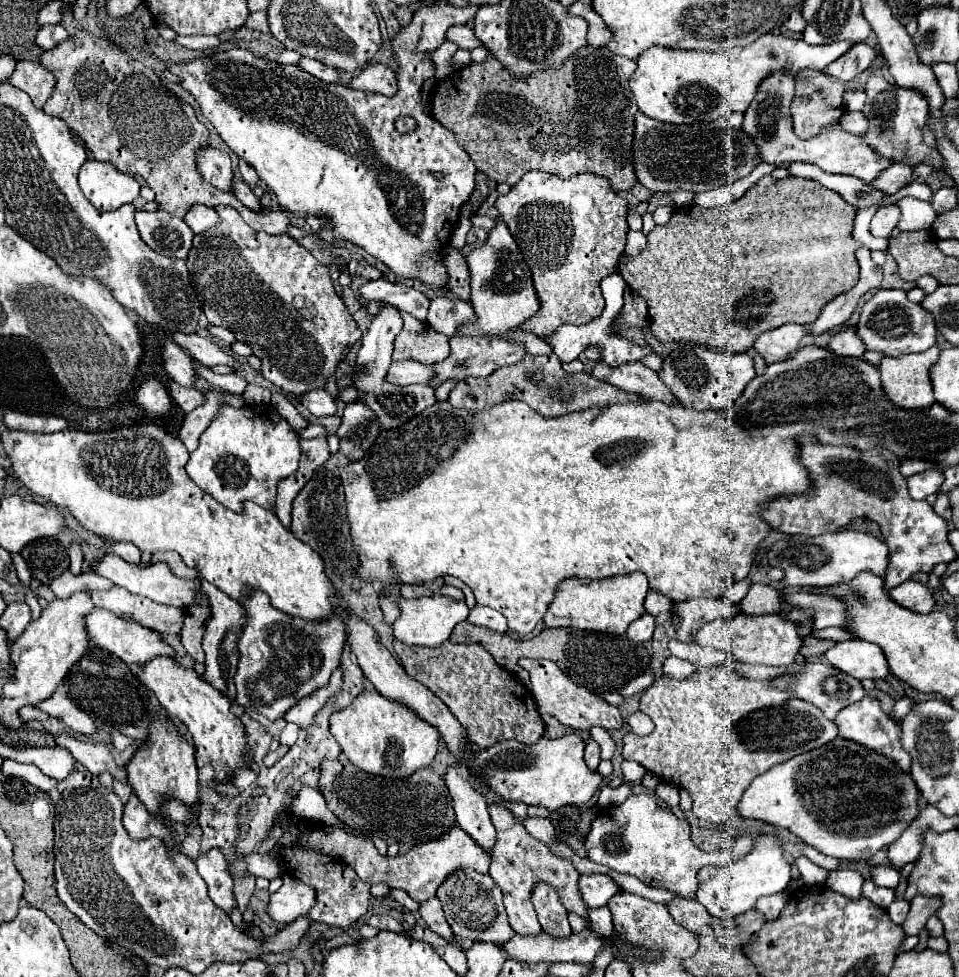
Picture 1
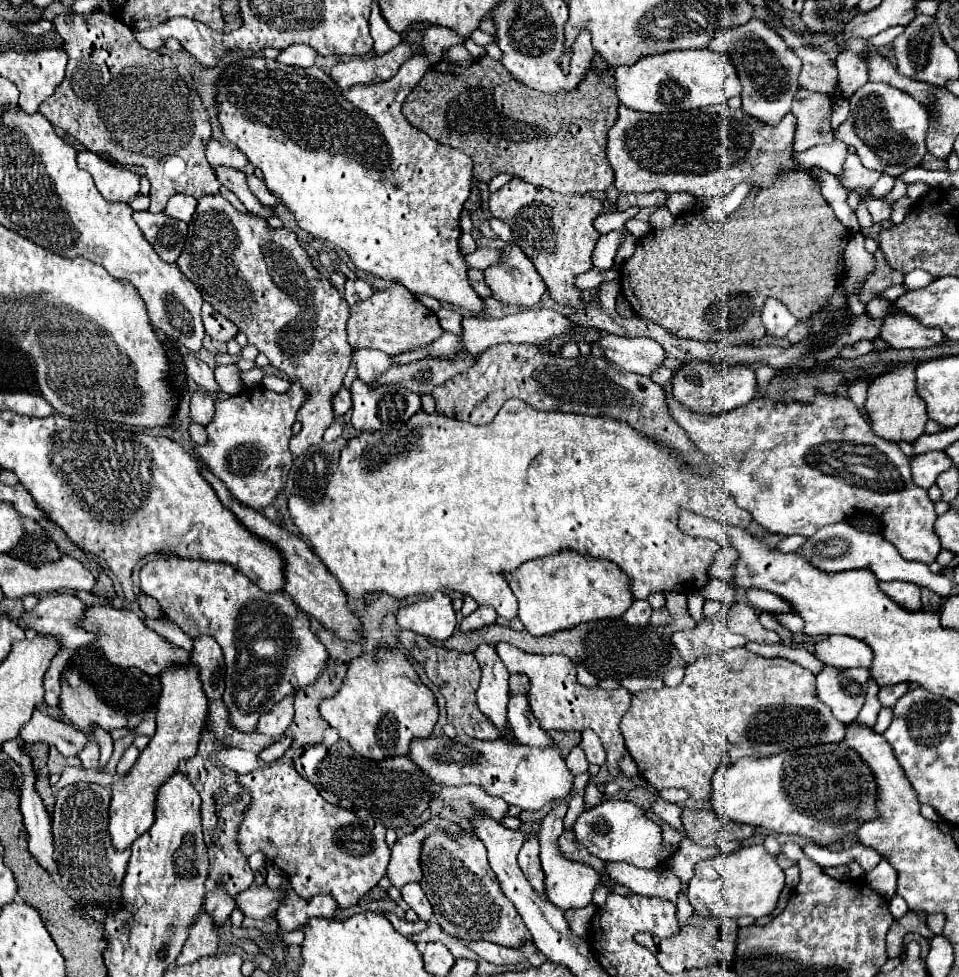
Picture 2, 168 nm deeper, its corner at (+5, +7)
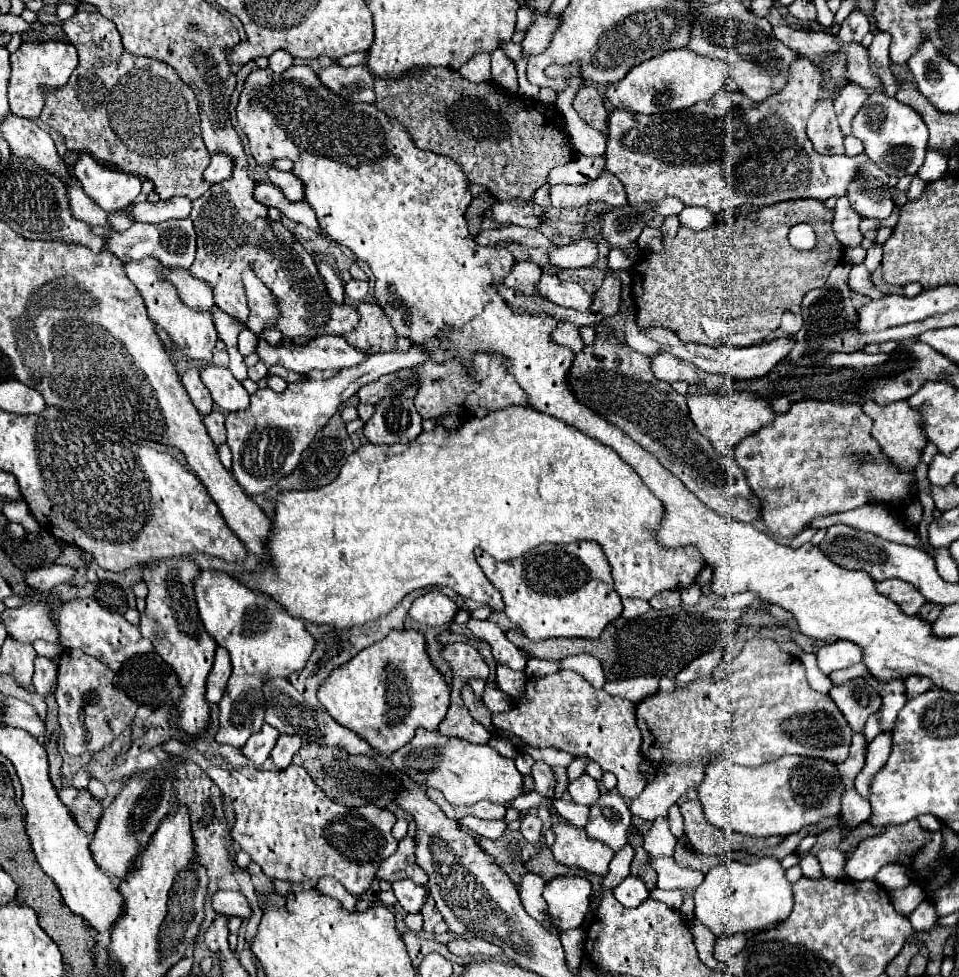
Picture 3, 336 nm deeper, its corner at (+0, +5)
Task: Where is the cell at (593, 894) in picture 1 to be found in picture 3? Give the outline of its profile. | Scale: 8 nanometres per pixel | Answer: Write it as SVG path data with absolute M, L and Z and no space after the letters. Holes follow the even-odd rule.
M563 875L547 881L543 897L549 905L549 917L561 931L575 929L583 923L589 909L591 881L579 875Z

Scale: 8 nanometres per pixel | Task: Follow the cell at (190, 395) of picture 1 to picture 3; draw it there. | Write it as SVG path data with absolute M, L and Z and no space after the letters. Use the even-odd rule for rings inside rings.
M211 411L209 415L203 417L203 423L205 423L207 433L209 433L209 437L213 439L215 445L225 441L225 425L223 425L223 423L225 423L225 417L223 417L223 413Z

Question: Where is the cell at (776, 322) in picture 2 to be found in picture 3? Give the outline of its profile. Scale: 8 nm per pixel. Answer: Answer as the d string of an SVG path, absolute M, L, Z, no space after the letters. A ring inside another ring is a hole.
M785 313L783 321L781 321L781 329L789 335L795 335L799 329L803 327L803 317L801 315L793 315L793 313Z

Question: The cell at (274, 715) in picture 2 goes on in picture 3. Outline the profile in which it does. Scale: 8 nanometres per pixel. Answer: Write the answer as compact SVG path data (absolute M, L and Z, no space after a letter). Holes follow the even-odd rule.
M265 723L265 725L261 727L261 731L253 733L253 735L249 737L249 741L243 745L243 755L249 757L249 759L255 763L255 767L261 767L261 765L265 763L265 759L269 757L271 749L275 747L279 735L281 735L281 733L279 733L275 727L269 727L269 725Z

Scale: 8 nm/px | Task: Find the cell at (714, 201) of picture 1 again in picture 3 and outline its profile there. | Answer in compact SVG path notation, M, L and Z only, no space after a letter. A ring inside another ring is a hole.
M873 93L853 119L853 137L857 137L865 145L869 159L887 175L903 177L915 175L923 165L929 131L921 115L917 115L917 111L913 111L909 105L903 105L885 93Z

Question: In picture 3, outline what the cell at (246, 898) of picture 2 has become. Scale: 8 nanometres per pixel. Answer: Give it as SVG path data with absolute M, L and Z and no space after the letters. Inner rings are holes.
M219 891L213 897L213 909L217 913L225 913L229 917L243 917L243 919L249 919L253 913L247 897L241 891Z

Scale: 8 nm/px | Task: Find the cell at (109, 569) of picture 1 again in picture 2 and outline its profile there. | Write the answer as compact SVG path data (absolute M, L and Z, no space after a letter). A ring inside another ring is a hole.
M162 557L148 561L140 571L140 589L142 593L154 597L162 611L190 637L198 639L202 635L214 637L216 643L224 651L226 661L226 691L222 701L228 709L228 719L234 729L240 733L250 733L256 729L256 721L262 713L280 703L286 695L292 695L294 689L302 685L310 685L324 669L324 661L328 661L328 651L314 637L308 617L296 607L290 597L284 593L266 593L240 571L232 569L228 563L216 561L200 561L200 559L178 559L178 557Z

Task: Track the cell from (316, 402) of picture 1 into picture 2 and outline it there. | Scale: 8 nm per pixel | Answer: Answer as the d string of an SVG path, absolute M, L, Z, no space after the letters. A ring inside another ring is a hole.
M340 389L340 393L334 397L332 405L334 405L334 413L338 417L346 415L352 409L352 395L350 395L350 391L348 389Z

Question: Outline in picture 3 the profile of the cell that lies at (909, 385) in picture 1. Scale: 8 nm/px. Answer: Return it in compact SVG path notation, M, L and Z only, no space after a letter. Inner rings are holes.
M901 399L897 403L889 403L889 405L879 405L879 403L873 403L873 401L865 401L863 411L865 411L865 415L869 415L873 419L871 435L881 443L883 453L893 463L897 463L901 469L915 469L927 439L925 439L925 433L921 431L921 417L917 415L917 411L913 411L909 407L907 399Z

